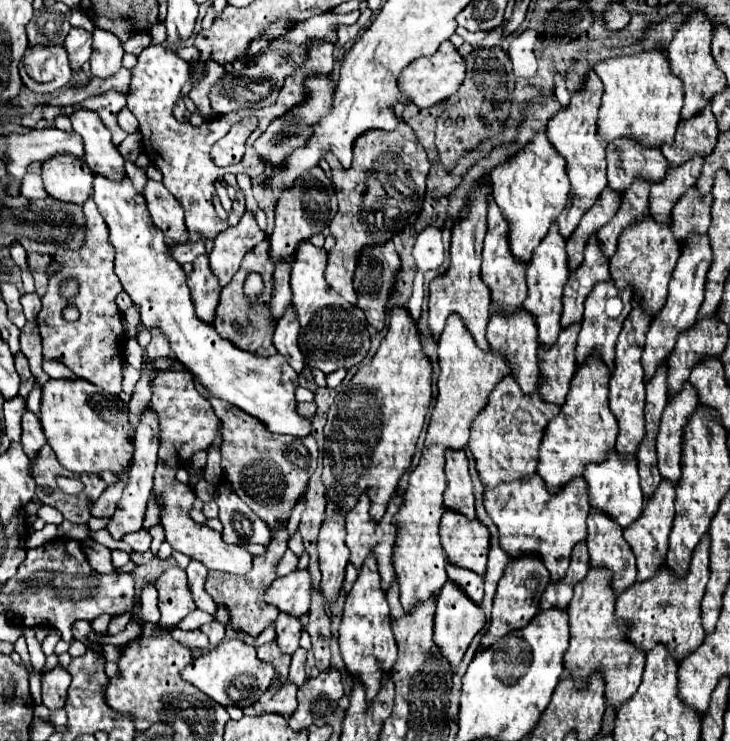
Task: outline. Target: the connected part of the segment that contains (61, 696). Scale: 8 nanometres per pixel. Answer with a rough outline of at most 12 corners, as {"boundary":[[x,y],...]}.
{"boundary":[[62,666],[42,674],[42,702],[62,708],[70,674]]}

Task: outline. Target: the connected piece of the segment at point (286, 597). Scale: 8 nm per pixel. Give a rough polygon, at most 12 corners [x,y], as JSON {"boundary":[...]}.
{"boundary":[[296,568],[264,600],[300,618],[310,608],[312,574]]}

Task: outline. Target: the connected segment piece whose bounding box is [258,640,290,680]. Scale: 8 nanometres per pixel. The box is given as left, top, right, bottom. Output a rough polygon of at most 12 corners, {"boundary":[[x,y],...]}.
{"boundary":[[276,640],[258,648],[260,660],[270,662],[286,680],[290,658],[280,654]]}

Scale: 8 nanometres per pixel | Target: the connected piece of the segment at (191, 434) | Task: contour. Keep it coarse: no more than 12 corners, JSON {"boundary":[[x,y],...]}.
{"boundary":[[158,370],[152,498],[174,550],[246,574],[252,554],[190,518],[196,492],[176,480],[220,434],[188,370]]}

